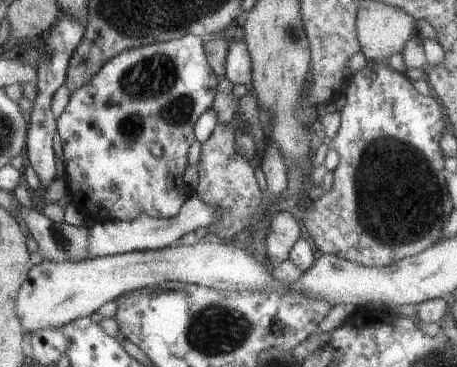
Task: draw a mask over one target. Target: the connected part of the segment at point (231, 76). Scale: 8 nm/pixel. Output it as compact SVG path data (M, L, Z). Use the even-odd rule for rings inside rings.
M231 40L225 62L224 76L232 83L243 84L249 93L252 93L250 85L251 62L250 55L243 40Z

